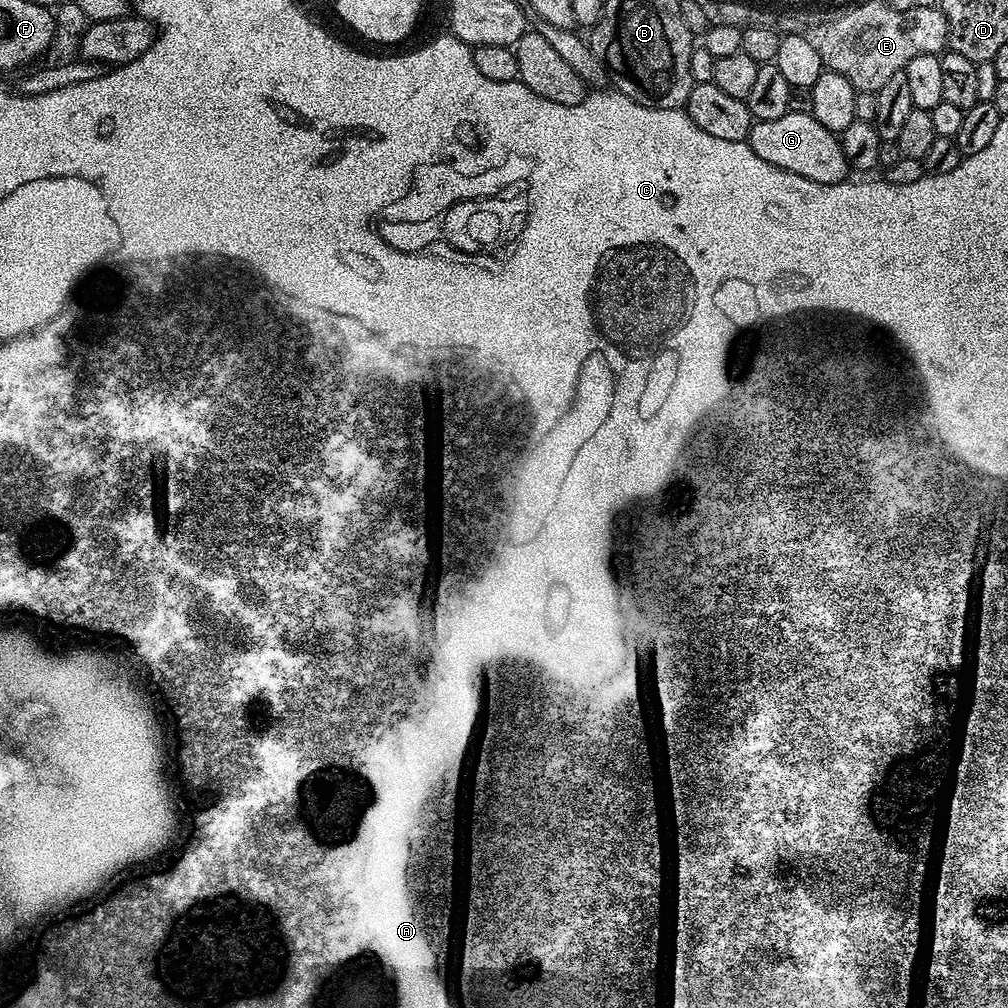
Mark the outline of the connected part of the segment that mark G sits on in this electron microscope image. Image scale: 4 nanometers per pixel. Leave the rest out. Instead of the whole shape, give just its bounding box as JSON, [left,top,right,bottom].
[746,111,850,184]

